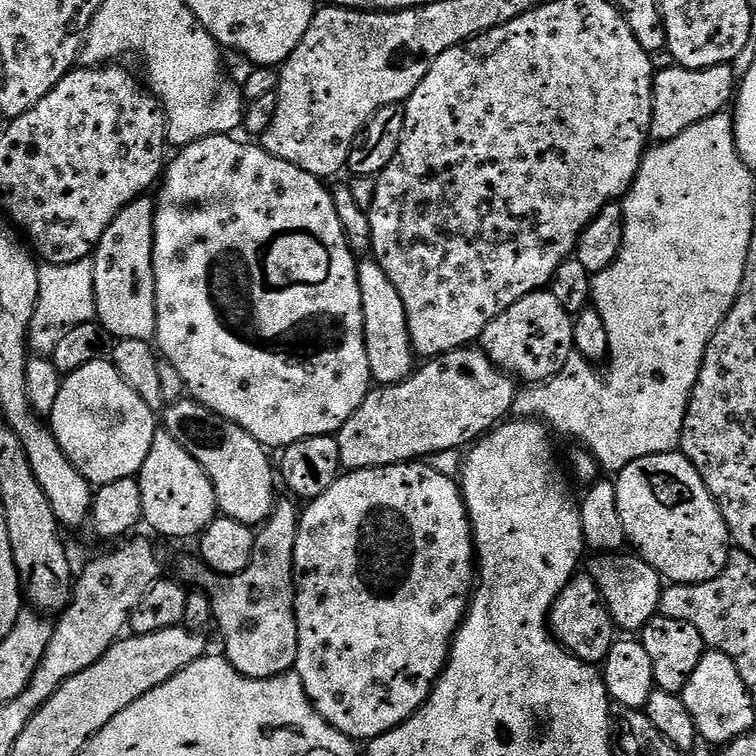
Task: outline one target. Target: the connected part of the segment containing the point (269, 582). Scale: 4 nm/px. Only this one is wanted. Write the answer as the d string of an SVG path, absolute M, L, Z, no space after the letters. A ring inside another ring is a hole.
M281 499L273 508L271 518L256 532L254 554L245 572L239 572L237 576L221 576L203 562L191 564L184 560L180 564L180 572L185 576L183 579L212 598L214 620L218 628L220 624L220 632L224 635L226 659L242 675L255 680L291 673L296 666L298 622L294 542L301 509L288 500Z

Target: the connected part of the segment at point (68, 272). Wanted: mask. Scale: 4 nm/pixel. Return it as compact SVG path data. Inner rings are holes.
M79 260L69 264L45 264L39 265L38 274L38 302L34 306L34 318L28 328L30 348L36 354L51 354L54 346L65 334L74 330L74 326L82 326L82 322L96 320L96 295L94 294L94 266L92 260Z

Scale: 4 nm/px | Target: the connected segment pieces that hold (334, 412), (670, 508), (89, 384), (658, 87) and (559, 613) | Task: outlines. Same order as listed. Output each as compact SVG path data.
M217 134L202 138L193 144L187 144L185 148L181 148L175 153L176 157L173 160L171 157L167 161L162 173L162 183L159 185L159 188L161 187L160 200L155 201L156 218L154 220L154 282L156 283L156 309L158 310L154 344L159 355L168 360L170 366L174 366L174 370L178 370L178 374L182 374L182 382L187 395L191 399L197 400L199 404L206 406L211 412L221 416L223 420L229 420L238 426L242 426L242 430L246 430L246 434L253 436L259 444L264 445L265 449L273 450L272 448L276 448L275 450L283 450L302 438L331 436L339 432L340 427L352 417L354 410L358 410L358 406L362 406L362 402L370 391L373 379L366 358L364 319L362 318L362 290L358 290L358 274L356 273L358 260L352 249L348 247L348 240L344 237L342 222L338 218L338 214L334 214L332 194L327 187L324 189L325 181L321 177L306 174L306 170L298 170L298 166L290 166L290 162L282 162L282 158L274 158L274 154L267 152L259 143L248 142L252 144L243 144L242 141L235 140L236 138L232 134Z
M677 450L638 458L638 462L630 462L630 466L622 469L614 483L618 494L618 515L622 517L626 541L630 548L632 544L631 551L653 567L659 576L672 584L701 584L722 574L728 565L730 551L728 527L715 498L710 490L706 490L706 482L702 482L698 470L694 470L683 452Z
M99 360L61 379L50 427L70 463L89 484L99 486L139 473L156 437L158 416L126 386L122 374L118 374L112 363Z
M732 64L690 70L679 66L664 68L655 73L652 81L651 139L663 142L690 130L698 122L725 111L738 91L738 73Z
M577 574L573 576L572 581L562 590L562 594L557 598L552 607L550 631L556 637L557 644L561 648L567 648L578 659L584 660L593 666L603 665L614 643L614 635L612 636L614 625L607 602L604 601L604 596L591 575L586 574L586 576L583 576L583 574Z

